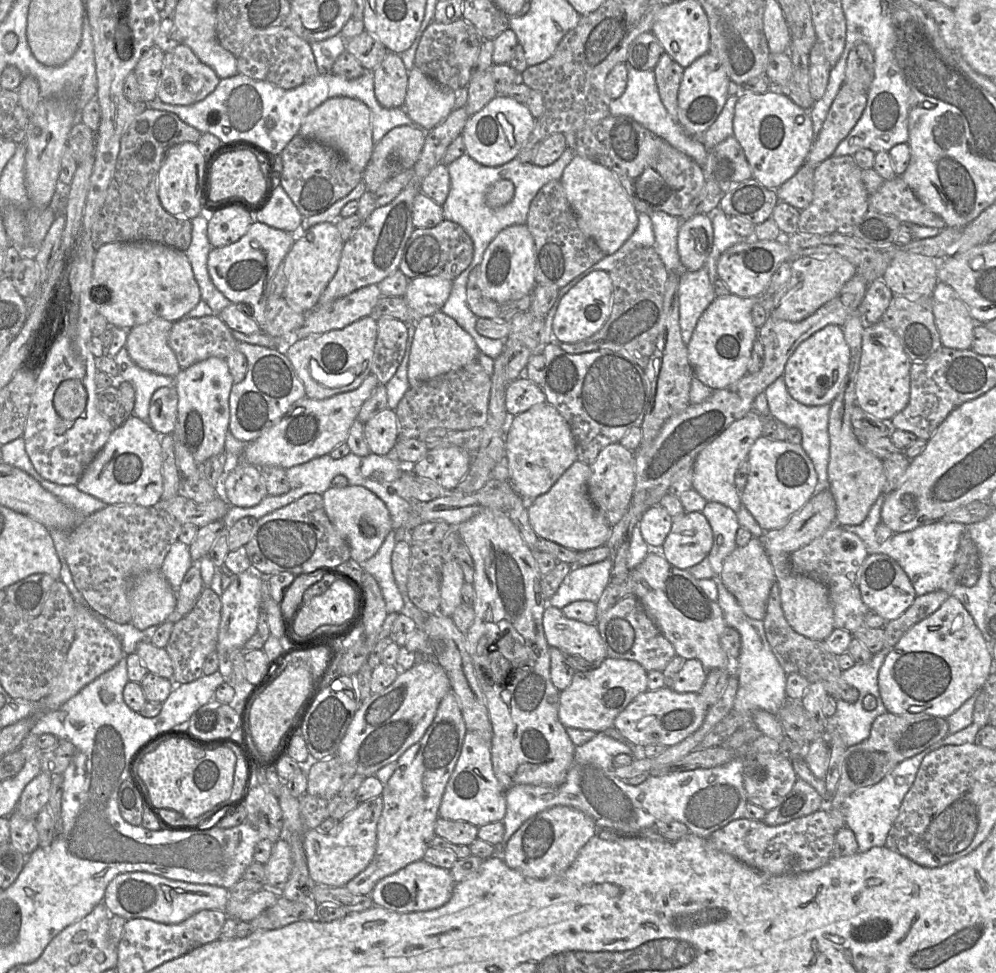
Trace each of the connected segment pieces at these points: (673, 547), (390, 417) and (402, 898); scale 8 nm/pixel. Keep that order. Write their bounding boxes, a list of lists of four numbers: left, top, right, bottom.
[[651,512,714,570],[365,407,399,455],[370,861,455,912]]

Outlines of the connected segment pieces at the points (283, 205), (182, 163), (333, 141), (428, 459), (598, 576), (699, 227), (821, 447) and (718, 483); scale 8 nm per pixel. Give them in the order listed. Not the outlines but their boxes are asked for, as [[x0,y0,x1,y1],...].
[[254,185,304,234],[157,142,204,220],[299,97,374,172],[410,446,472,492],[548,557,612,609],[677,214,713,270],[765,375,831,490],[692,410,764,512]]

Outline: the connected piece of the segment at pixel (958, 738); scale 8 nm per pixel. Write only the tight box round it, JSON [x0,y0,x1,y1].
[845,723,980,852]

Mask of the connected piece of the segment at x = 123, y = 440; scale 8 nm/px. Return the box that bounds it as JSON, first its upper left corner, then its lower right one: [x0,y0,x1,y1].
[76,415,163,506]

